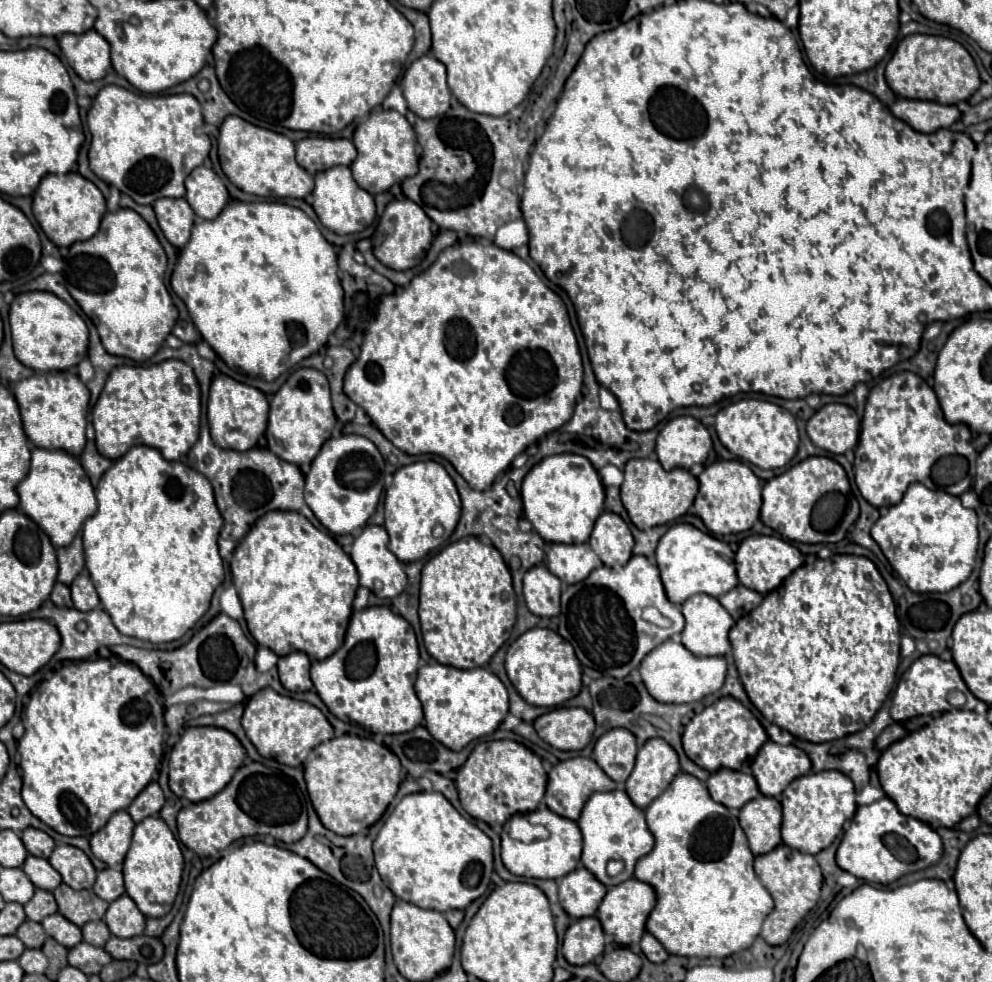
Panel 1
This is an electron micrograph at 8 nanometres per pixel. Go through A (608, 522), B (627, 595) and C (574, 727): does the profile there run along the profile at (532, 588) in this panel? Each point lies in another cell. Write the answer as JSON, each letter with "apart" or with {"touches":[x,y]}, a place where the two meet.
{"A":"apart","B":{"touches":[559,601]},"C":"apart"}

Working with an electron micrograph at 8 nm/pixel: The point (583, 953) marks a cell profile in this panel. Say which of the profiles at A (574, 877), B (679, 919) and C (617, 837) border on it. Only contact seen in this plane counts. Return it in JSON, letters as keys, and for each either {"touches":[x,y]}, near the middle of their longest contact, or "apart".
{"A":{"touches":[584,917]},"B":"apart","C":"apart"}

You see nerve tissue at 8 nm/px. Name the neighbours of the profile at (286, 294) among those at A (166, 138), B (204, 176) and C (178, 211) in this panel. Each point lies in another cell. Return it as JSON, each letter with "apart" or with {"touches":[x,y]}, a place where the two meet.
{"A":"apart","B":{"touches":[217,216]},"C":{"touches":[189,236]}}

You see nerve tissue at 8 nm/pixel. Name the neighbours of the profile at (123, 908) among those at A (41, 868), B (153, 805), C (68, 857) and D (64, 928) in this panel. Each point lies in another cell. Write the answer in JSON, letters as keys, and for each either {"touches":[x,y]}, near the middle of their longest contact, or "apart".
{"A":"apart","B":"apart","C":"apart","D":"apart"}

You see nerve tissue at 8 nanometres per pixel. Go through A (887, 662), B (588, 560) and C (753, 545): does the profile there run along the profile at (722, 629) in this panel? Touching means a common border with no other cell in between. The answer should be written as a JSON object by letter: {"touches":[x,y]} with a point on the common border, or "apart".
{"A":{"touches":[728,637]},"B":"apart","C":"apart"}

